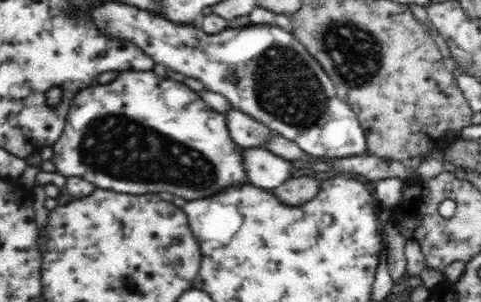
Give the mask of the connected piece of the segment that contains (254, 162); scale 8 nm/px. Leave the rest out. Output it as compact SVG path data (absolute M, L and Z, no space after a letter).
M262 147L244 148L243 164L248 183L270 191L287 181L295 171L291 161L281 159Z

